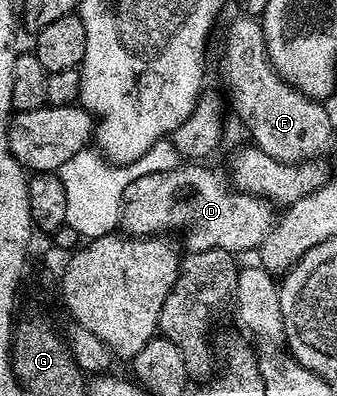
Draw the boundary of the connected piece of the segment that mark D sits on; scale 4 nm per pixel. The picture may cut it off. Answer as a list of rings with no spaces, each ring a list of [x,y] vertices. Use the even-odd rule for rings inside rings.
[[[194,161],[136,180],[132,194],[122,204],[121,230],[130,237],[158,237],[166,233],[162,231],[179,227],[186,234],[187,252],[224,249],[239,253],[261,247],[274,228],[275,208],[259,196],[239,191],[229,182],[222,183],[216,172],[204,166]],[[185,191],[190,191],[190,196],[182,199]]]

